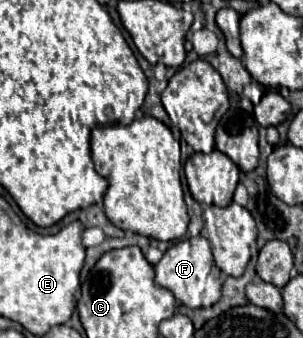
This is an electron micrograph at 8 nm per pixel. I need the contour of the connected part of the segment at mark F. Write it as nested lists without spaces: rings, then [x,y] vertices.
[[[204,236],[186,238],[186,240],[176,242],[164,252],[162,260],[154,268],[156,268],[154,282],[170,290],[174,298],[188,308],[210,308],[212,304],[216,304],[216,300],[220,300],[222,278],[220,278],[220,270],[216,268],[212,260],[210,242]]]

